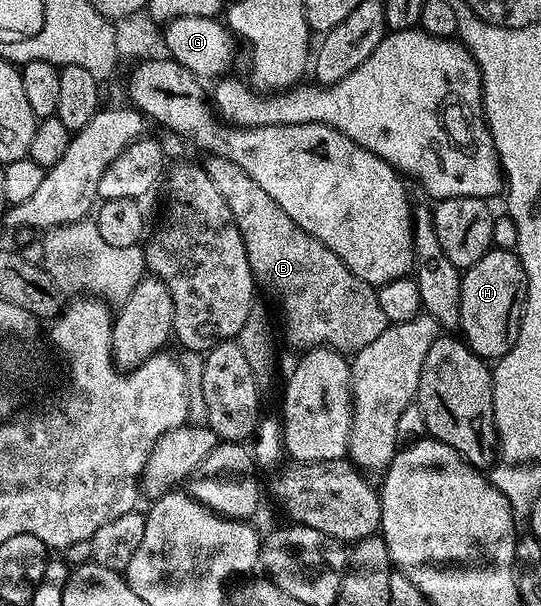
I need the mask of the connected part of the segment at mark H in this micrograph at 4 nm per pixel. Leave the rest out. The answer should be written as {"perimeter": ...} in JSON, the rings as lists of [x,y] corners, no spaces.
{"perimeter":[[[492,248],[482,254],[471,266],[462,271],[459,284],[459,325],[463,330],[466,345],[484,360],[498,360],[511,348],[513,341],[513,322],[511,326],[511,313],[515,310],[515,301],[520,301],[521,291],[525,286],[523,267],[519,265],[519,259],[510,250]]]}

